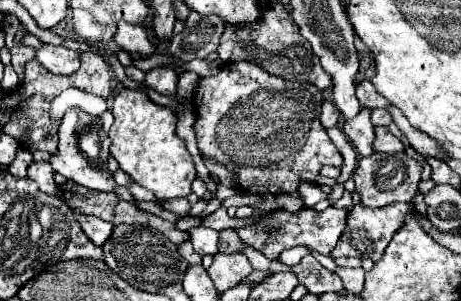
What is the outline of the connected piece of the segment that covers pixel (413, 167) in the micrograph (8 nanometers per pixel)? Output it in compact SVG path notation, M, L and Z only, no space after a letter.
M405 151L399 153L373 153L371 157L361 157L357 163L357 169L353 173L355 181L355 191L361 195L361 203L367 207L385 207L395 201L405 201L409 203L413 195L417 193L417 185L421 179L421 163L407 157Z

